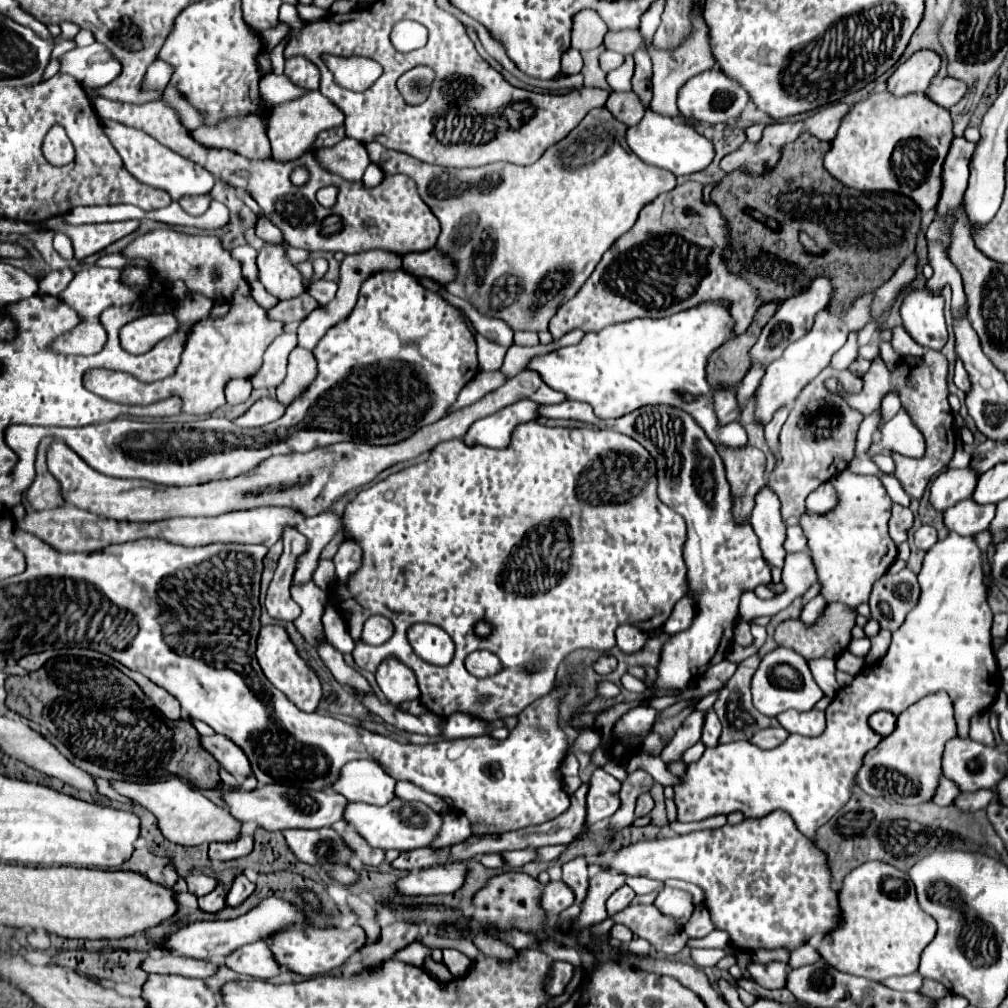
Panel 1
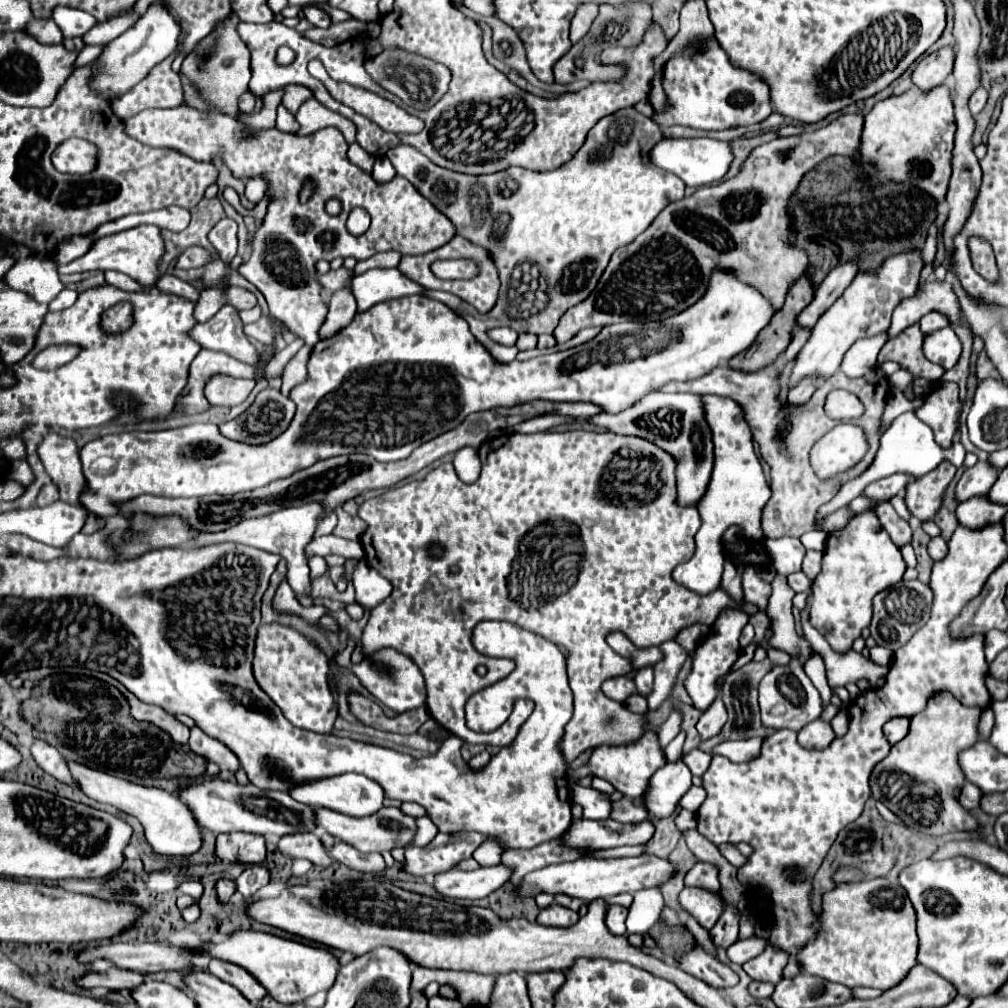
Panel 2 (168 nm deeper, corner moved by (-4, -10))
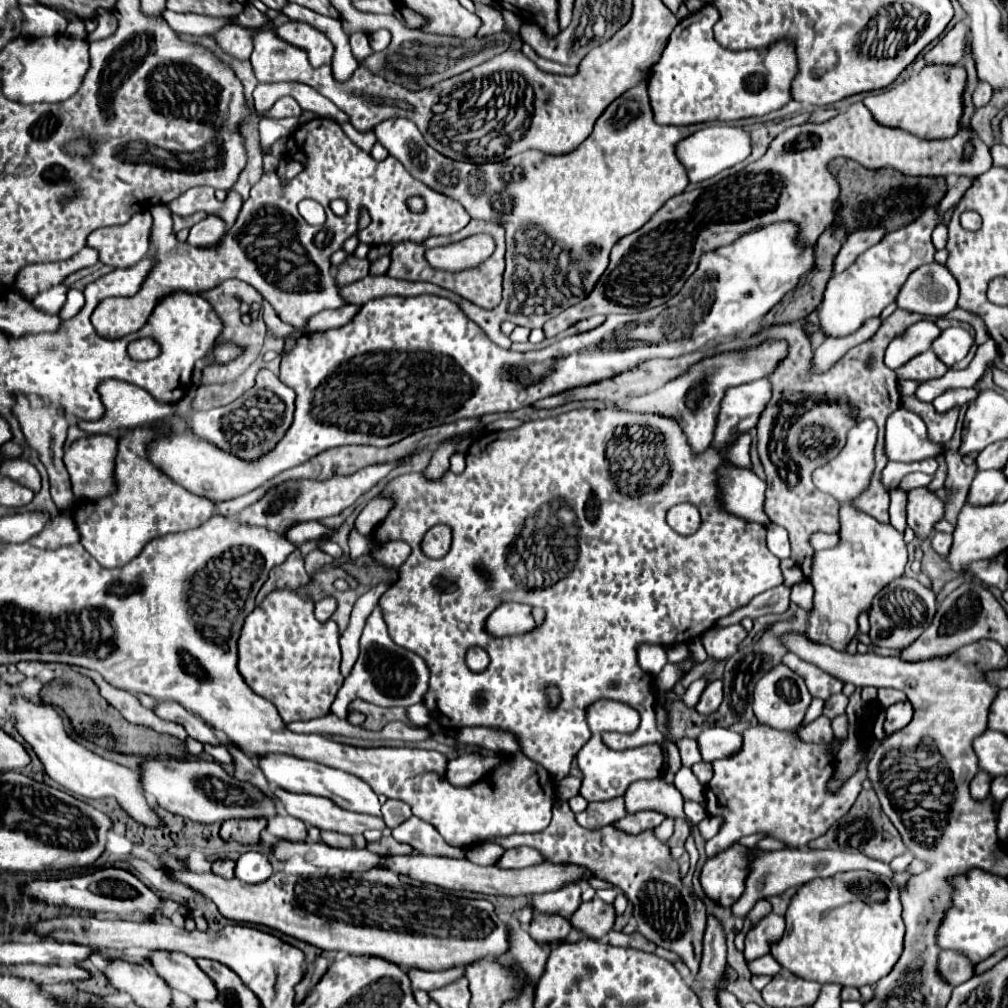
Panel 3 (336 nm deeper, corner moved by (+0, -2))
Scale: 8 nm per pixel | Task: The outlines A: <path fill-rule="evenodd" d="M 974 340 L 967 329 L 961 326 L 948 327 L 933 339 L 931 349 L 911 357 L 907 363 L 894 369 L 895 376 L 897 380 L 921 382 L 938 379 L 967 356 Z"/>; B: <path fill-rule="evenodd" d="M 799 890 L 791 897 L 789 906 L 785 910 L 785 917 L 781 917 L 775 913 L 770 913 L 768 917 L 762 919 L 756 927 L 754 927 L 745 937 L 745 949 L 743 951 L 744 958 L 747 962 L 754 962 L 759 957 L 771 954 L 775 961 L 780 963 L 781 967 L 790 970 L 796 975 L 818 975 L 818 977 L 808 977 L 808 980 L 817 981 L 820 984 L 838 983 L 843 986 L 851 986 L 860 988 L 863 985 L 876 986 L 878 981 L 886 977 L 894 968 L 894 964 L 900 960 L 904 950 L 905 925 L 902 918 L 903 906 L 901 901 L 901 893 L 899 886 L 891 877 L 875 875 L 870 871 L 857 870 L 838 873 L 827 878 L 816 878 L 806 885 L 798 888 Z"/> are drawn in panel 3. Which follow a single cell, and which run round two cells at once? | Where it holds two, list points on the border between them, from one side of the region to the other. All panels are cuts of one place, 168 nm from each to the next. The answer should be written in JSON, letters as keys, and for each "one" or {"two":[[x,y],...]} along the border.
{"A":{"two":[[930,350],[940,359],[949,367]]},"B":{"two":[[785,917],[783,934],[770,948],[771,953]]}}

